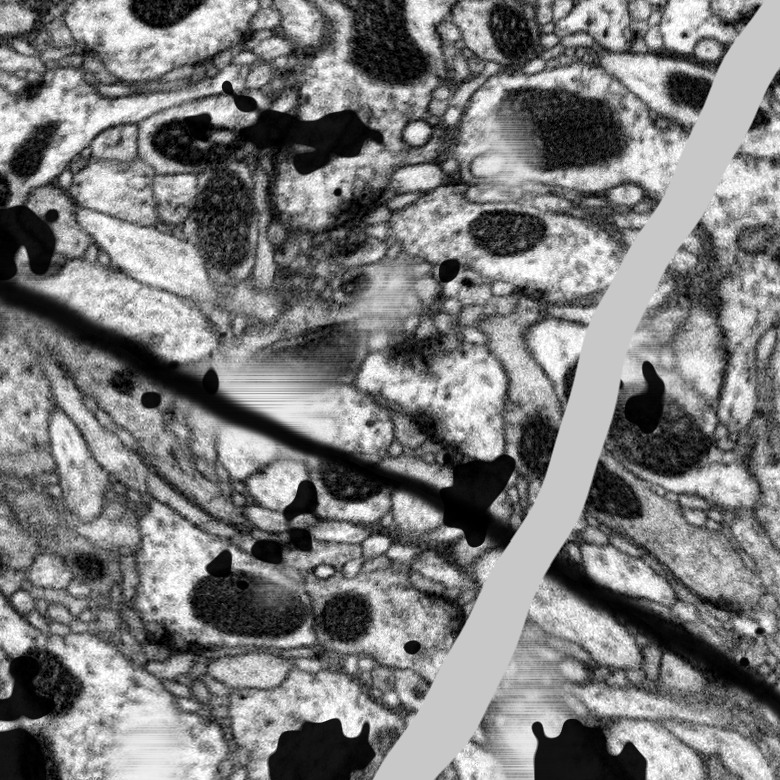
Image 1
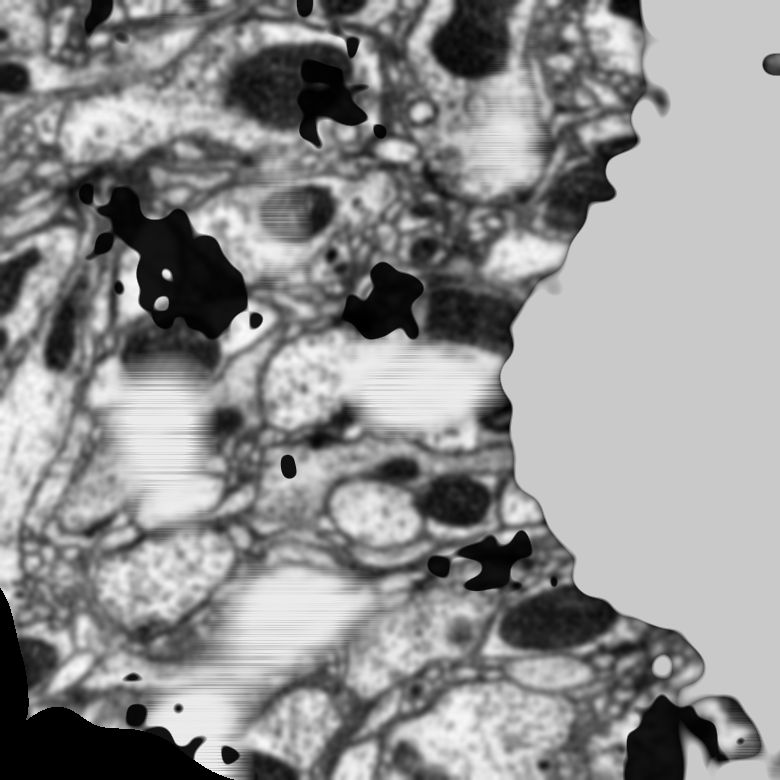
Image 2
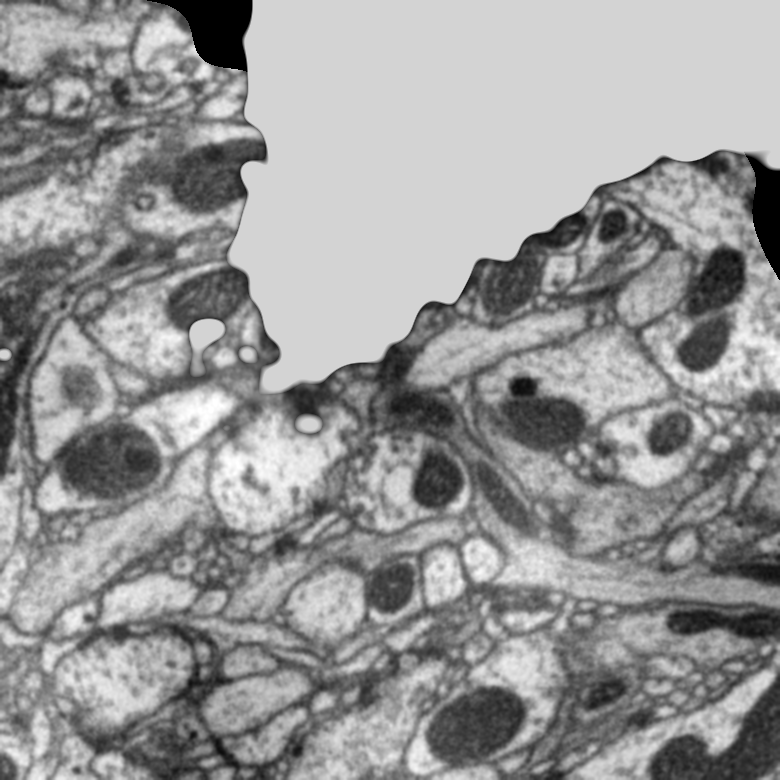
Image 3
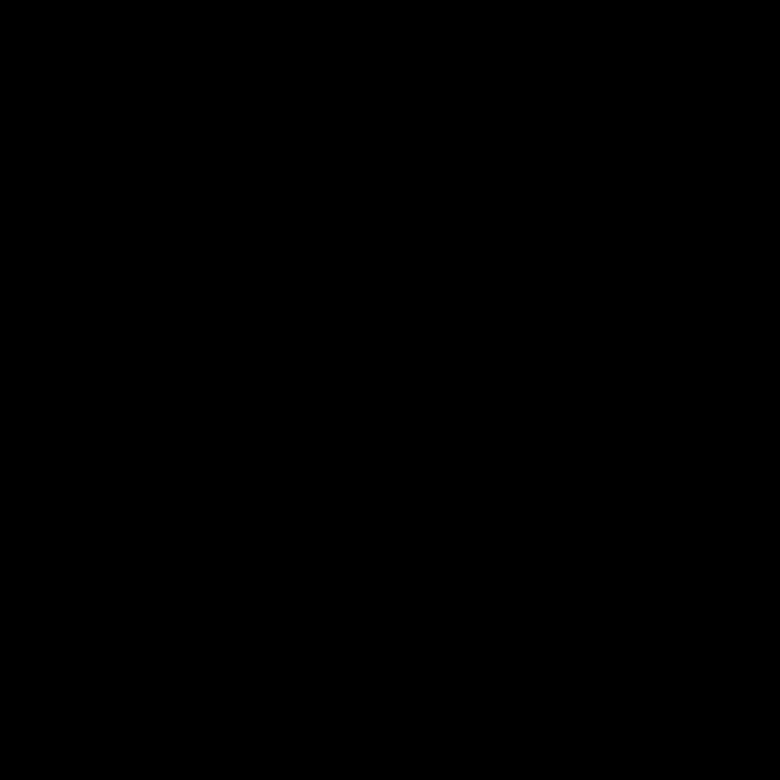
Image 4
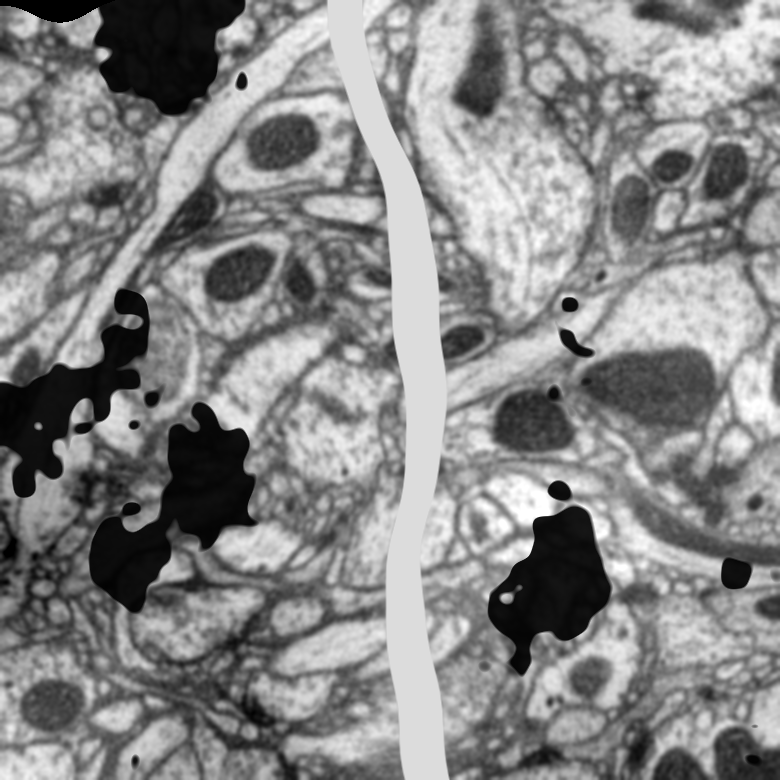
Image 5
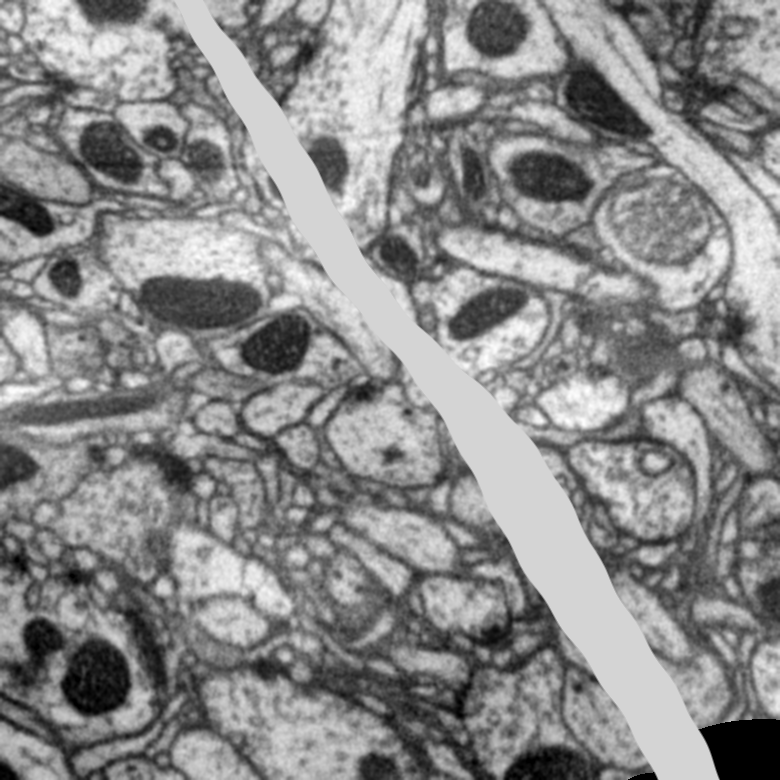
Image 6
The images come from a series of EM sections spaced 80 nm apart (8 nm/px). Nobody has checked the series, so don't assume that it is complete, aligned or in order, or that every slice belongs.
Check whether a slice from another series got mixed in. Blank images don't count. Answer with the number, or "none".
none

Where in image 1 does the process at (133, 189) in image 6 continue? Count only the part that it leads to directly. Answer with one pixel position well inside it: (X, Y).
(120, 142)

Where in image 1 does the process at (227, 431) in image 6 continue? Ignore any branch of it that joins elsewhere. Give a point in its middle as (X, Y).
(242, 450)

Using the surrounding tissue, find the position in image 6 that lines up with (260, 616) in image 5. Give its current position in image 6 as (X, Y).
(566, 474)

